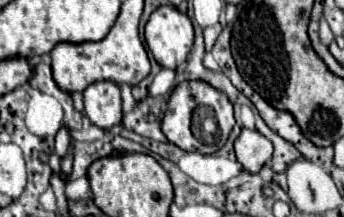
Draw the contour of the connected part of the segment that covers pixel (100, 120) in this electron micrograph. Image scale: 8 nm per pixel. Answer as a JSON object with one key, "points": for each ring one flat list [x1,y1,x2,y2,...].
{"points":[[101,80,93,82,83,90,85,98,85,114,95,126,111,128,113,124,121,122,121,92,115,82]]}

